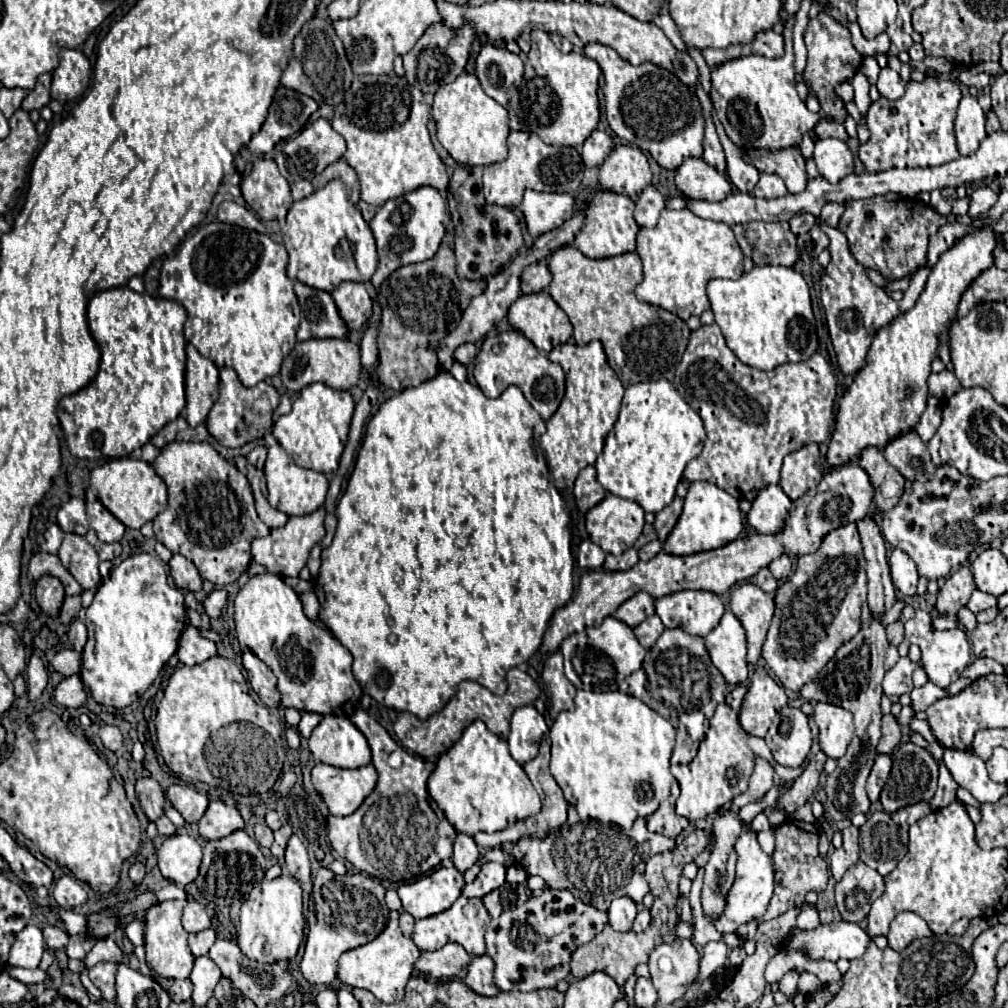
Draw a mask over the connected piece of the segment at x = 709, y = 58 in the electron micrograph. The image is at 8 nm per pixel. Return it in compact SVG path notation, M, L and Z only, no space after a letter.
M706 48L702 51L702 55L710 68L729 60L722 50L716 48Z

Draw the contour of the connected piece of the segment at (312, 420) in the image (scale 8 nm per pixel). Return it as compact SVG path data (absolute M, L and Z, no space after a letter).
M310 383L294 395L292 411L278 417L274 423L274 437L282 449L304 469L332 473L338 469L340 455L348 441L348 429L354 413L354 401L350 391L334 391L324 383Z

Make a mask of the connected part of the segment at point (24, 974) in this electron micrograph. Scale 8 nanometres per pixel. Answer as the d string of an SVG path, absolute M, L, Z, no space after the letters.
M6 967L10 971L10 975L18 981L22 981L24 985L38 985L38 983L44 983L48 979L48 973L42 971L40 967L36 969L20 969L20 967Z

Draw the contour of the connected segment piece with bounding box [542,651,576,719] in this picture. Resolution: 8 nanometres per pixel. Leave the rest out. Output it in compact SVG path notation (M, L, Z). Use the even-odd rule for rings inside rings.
M560 651L552 653L546 659L544 671L542 671L542 681L544 681L546 689L550 691L550 707L548 707L548 713L550 713L552 719L556 719L560 711L574 707L576 689L574 689L574 685L564 675L562 653Z

